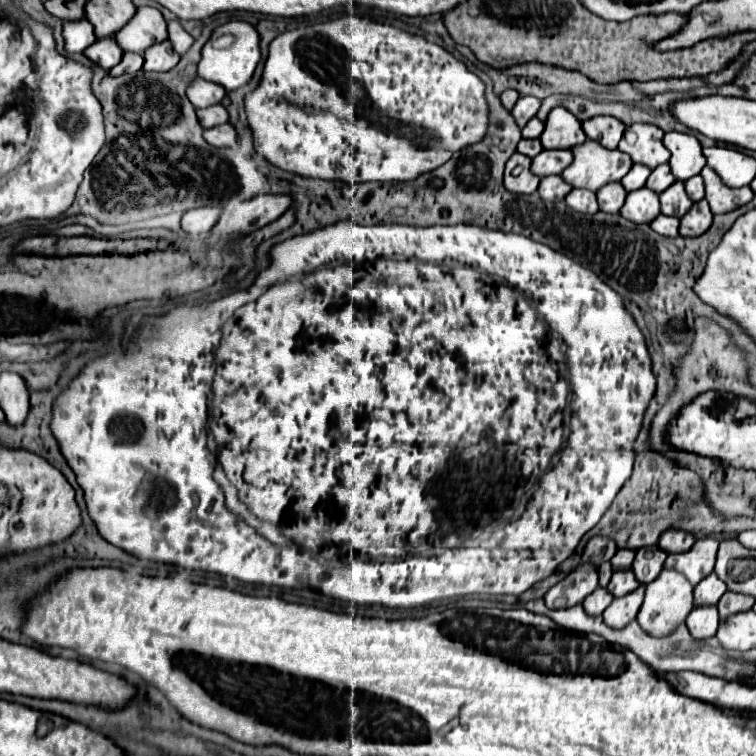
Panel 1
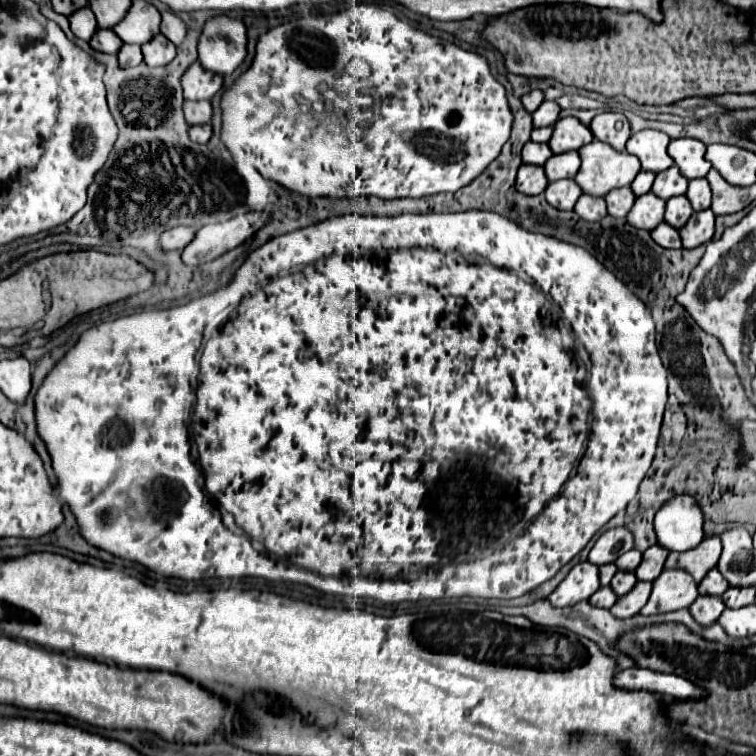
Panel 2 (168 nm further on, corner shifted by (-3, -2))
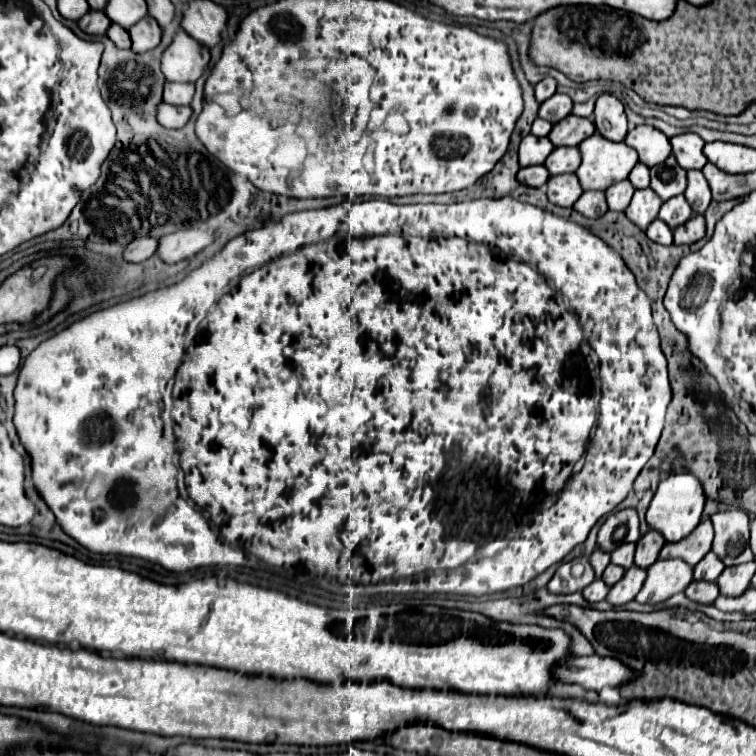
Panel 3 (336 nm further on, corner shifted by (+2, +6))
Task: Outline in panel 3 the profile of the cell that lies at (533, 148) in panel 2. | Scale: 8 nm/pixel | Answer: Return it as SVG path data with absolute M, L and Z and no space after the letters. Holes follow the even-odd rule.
M528 134L520 142L520 152L518 152L520 154L520 166L544 164L544 160L548 158L548 154L552 150L554 150L554 146L548 138L536 138L536 136Z

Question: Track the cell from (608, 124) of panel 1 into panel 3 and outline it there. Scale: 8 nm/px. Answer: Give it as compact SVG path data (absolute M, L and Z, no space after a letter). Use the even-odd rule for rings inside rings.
M602 94L596 100L594 108L594 124L596 130L612 140L612 142L622 142L626 136L626 114L624 114L624 104L612 96L612 94Z

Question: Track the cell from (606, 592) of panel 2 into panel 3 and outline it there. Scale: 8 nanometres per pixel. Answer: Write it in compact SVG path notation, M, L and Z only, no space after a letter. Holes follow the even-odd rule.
M594 580L588 588L582 590L582 596L584 596L590 604L594 604L594 602L604 600L604 598L608 596L608 592L610 592L610 586L606 586L602 580Z

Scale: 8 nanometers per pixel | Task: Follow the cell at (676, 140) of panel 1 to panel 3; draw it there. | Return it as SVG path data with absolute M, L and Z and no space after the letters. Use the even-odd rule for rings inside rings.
M686 132L686 134L672 136L670 144L672 144L672 154L676 156L678 164L684 170L690 170L690 168L698 168L700 170L708 162L706 156L704 156L704 152L702 152L704 140L698 134Z

